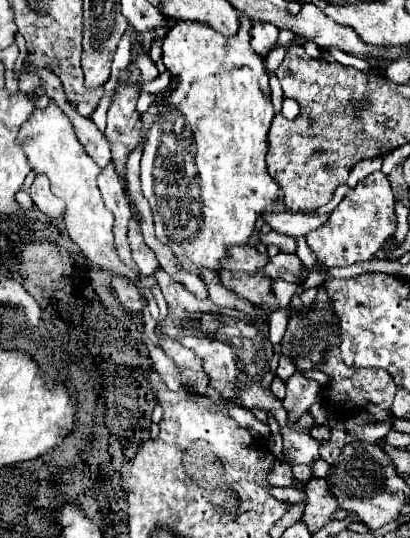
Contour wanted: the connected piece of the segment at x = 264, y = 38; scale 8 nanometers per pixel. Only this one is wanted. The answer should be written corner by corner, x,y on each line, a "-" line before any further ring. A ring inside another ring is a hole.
253,21
251,47
255,49
255,53
259,53
261,57
267,57
267,53
275,47
277,37
279,37
279,29
275,25
261,23
261,21

